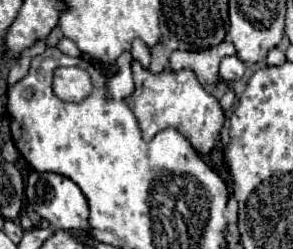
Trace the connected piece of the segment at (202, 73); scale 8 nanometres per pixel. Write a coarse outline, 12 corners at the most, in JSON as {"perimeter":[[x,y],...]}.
{"perimeter":[[227,40],[221,44],[171,54],[171,68],[189,68],[199,84],[219,82],[219,64],[235,54]]}

